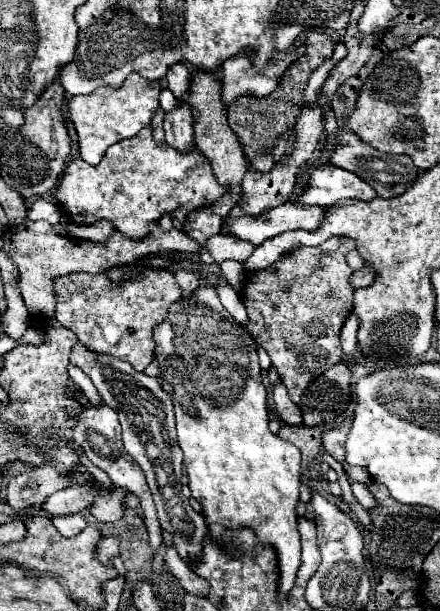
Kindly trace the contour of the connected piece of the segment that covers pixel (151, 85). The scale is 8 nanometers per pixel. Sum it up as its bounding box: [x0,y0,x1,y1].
[68,74,160,164]

